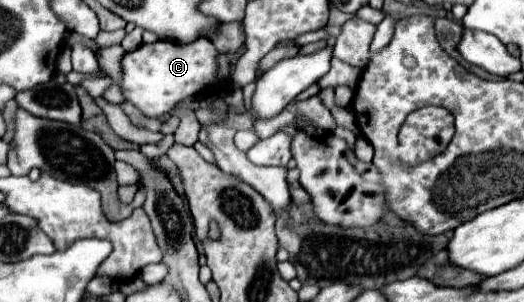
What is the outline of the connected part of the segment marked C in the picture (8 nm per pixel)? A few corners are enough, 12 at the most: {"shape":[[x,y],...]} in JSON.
{"shape":[[155,41],[121,59],[121,91],[145,117],[217,91],[217,49]]}

